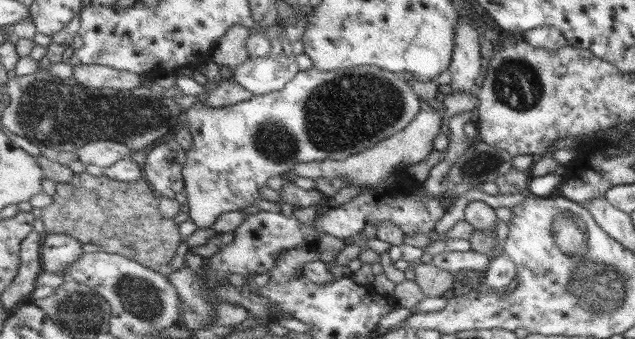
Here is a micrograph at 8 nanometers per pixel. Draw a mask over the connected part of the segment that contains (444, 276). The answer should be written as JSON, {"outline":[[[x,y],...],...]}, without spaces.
{"outline":[[[431,263],[418,264],[416,282],[421,285],[426,297],[442,297],[450,295],[450,289],[455,285],[456,273],[441,269]]]}

